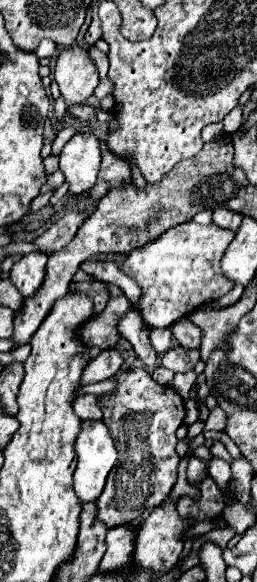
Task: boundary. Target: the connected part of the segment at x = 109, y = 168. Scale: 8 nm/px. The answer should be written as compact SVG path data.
M100 140L100 148L102 148L102 168L98 174L98 182L96 186L88 192L88 198L98 202L102 196L106 196L112 188L120 188L122 184L126 186L128 182L132 182L132 166L126 158L120 156L112 156L112 152L108 150L106 142Z

